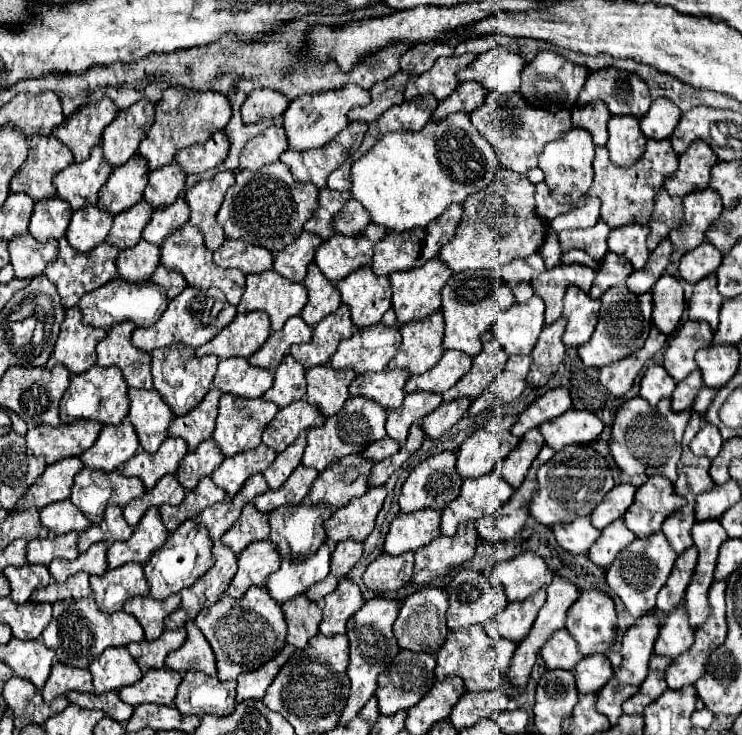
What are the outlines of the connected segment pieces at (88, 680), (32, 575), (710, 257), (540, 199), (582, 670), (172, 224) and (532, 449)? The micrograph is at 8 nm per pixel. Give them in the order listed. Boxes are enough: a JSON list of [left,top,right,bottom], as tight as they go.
[[42,664,92,702],[4,564,50,604],[678,242,722,284],[536,182,566,220],[576,656,612,694],[142,198,190,246],[502,430,544,488]]

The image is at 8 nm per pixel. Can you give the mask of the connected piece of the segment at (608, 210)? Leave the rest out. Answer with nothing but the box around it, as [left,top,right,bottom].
[586,140,678,228]

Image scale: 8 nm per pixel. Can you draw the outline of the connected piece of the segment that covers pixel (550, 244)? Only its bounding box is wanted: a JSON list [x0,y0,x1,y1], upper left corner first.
[540,234,562,270]

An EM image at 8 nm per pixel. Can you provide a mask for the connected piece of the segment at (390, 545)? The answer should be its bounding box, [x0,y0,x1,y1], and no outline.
[384,508,440,556]

